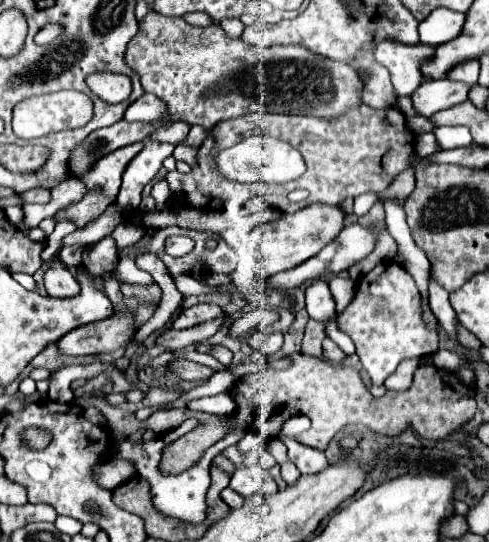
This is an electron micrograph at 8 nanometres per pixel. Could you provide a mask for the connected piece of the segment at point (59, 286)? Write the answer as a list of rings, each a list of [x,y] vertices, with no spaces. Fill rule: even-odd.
[[[58,256],[50,262],[50,268],[44,274],[44,286],[52,298],[72,298],[80,294],[80,284],[74,280],[72,272],[62,264]]]

